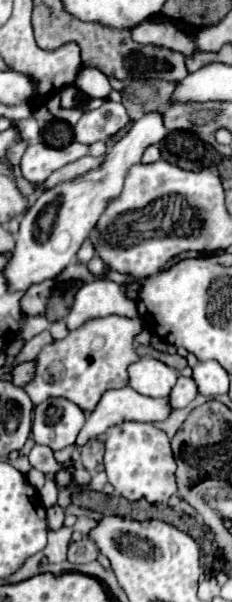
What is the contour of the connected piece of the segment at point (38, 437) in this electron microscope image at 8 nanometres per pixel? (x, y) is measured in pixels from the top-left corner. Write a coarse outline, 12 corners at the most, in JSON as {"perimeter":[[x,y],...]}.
{"perimeter":[[66,398],[34,408],[36,444],[72,446],[86,424],[84,412]]}

